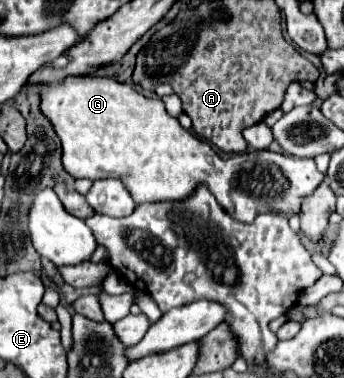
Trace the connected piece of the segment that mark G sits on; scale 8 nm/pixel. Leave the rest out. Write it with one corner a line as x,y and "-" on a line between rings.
68,75
58,83
46,83
40,91
40,111
52,123
56,135
62,141
62,165
72,177
86,179
102,179
102,175
118,177
126,183
126,189
134,197
136,203
156,203
156,201
174,201
186,199
190,191
198,183
206,183
214,193
218,203
234,215
234,219
242,223
254,221
260,213
276,213
290,217
292,213
300,213
300,203
310,191
318,187
316,179
310,183
308,179
300,179
300,171
308,169
316,175
314,159
290,157
276,151
246,151
242,155
222,159
218,153
202,139
198,139
192,131
186,131
176,117
168,115
164,101
158,97
146,97
142,93
120,93
124,91
124,83
110,77
90,77
90,75

